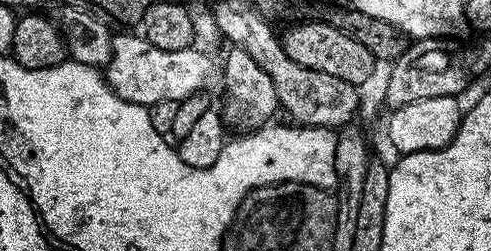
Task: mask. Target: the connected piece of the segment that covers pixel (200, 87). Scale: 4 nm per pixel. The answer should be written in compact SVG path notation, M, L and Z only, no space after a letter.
M140 33L113 34L113 47L109 57L109 65L104 67L103 77L109 83L113 93L131 104L139 104L146 108L159 104L163 100L182 102L192 94L202 93L209 82L209 73L213 66L201 48L190 48L179 52L163 52L163 48L155 48Z

